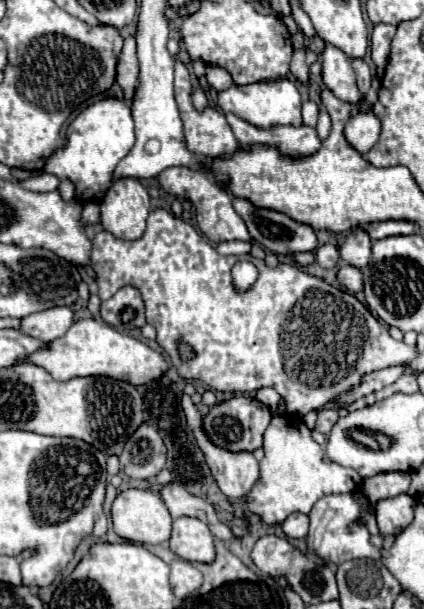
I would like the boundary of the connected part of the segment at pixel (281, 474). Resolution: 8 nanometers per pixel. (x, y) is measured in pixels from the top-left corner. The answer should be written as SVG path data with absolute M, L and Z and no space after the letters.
M274 416L268 430L264 432L264 458L260 460L260 480L246 498L250 512L258 514L268 526L282 524L292 512L308 514L312 506L326 494L352 492L362 484L362 476L352 470L324 460L322 446L310 438L302 418L296 416Z

